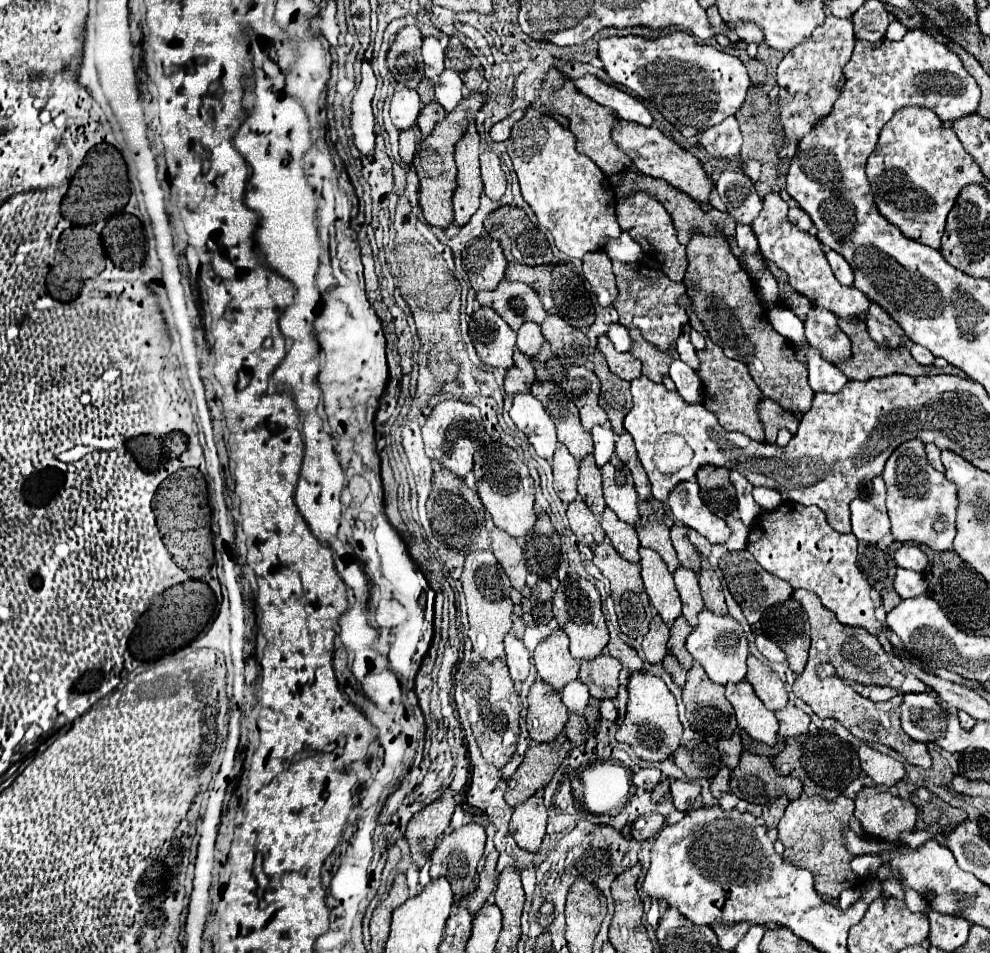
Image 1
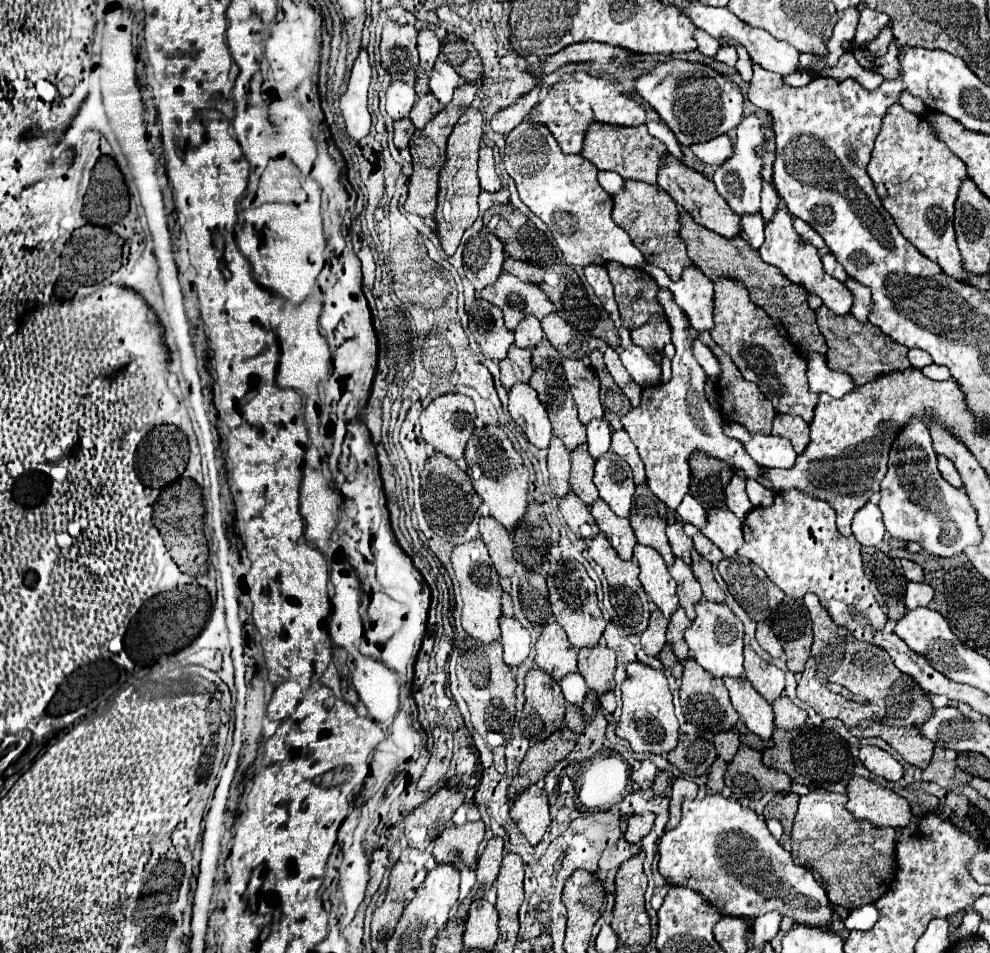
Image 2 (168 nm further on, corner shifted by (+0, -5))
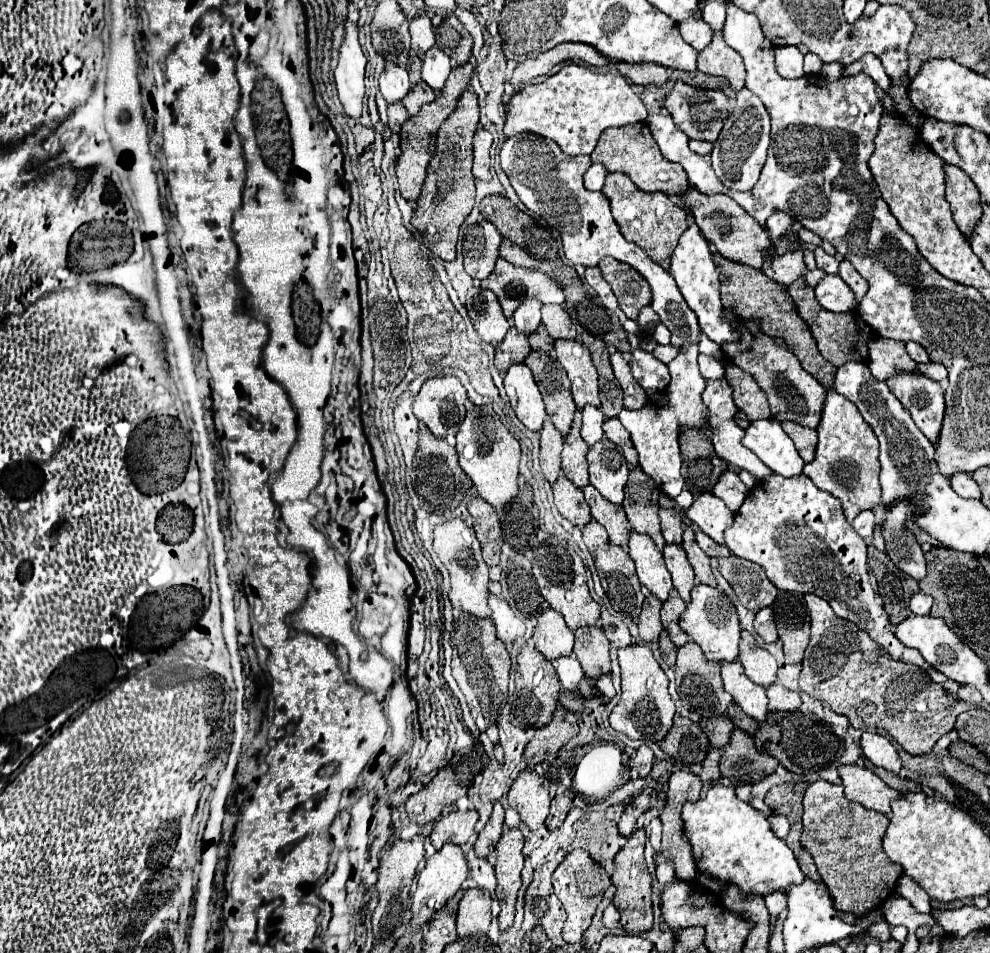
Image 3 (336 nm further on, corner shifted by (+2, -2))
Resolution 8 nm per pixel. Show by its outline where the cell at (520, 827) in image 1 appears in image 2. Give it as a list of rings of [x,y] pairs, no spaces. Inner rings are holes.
[[[532,785],[524,793],[520,793],[510,809],[510,817],[518,825],[522,835],[530,841],[530,845],[538,845],[550,825],[546,791],[538,785]]]

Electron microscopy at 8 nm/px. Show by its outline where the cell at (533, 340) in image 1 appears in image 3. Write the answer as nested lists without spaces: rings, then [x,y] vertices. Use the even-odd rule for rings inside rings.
[[[526,300],[522,302],[516,312],[514,312],[514,326],[520,330],[520,332],[526,332],[526,334],[532,334],[538,324],[540,324],[540,302],[538,300]]]

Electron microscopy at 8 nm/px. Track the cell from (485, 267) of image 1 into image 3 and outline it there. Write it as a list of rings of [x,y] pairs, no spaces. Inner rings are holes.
[[[484,218],[464,230],[464,268],[472,278],[488,278],[494,270],[500,242],[500,232]]]

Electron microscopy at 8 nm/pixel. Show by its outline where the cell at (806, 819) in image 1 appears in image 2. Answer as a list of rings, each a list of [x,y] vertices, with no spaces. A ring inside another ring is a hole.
[[[842,793],[802,795],[790,833],[790,847],[796,865],[818,871],[826,883],[828,899],[834,905],[856,909],[860,905],[874,903],[890,889],[890,879],[896,875],[896,831],[874,827],[868,821],[856,821],[854,815],[846,809],[846,801],[848,799]]]

